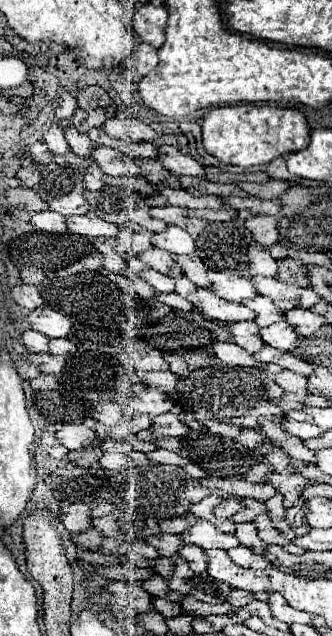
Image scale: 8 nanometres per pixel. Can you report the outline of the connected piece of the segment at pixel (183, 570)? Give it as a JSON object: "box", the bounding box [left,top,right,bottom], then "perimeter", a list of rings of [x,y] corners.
{"box":[167,560,229,604],"perimeter":[[[175,560],[175,570],[173,570],[171,580],[167,580],[167,586],[173,592],[179,592],[183,596],[193,596],[193,598],[207,602],[207,604],[225,602],[227,594],[229,594],[227,584],[213,580],[207,572],[195,574],[193,570],[189,570],[187,562],[183,562],[183,560],[181,562]]]}

